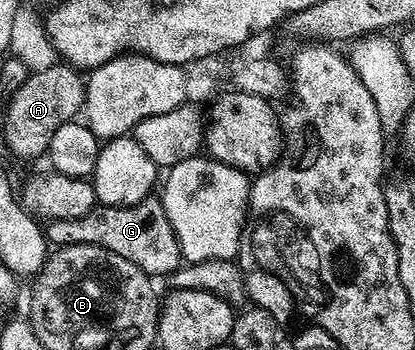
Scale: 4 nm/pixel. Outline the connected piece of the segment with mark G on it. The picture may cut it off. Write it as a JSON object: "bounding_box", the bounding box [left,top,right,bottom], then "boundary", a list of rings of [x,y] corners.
{"bounding_box":[47,197,183,277],"boundary":[[[157,197],[144,199],[130,207],[97,205],[78,219],[50,222],[47,227],[47,239],[57,249],[75,245],[102,247],[119,257],[127,257],[127,261],[139,265],[139,269],[143,269],[150,277],[172,276],[183,263],[175,229],[171,229],[171,221],[167,221],[167,213]]]}

